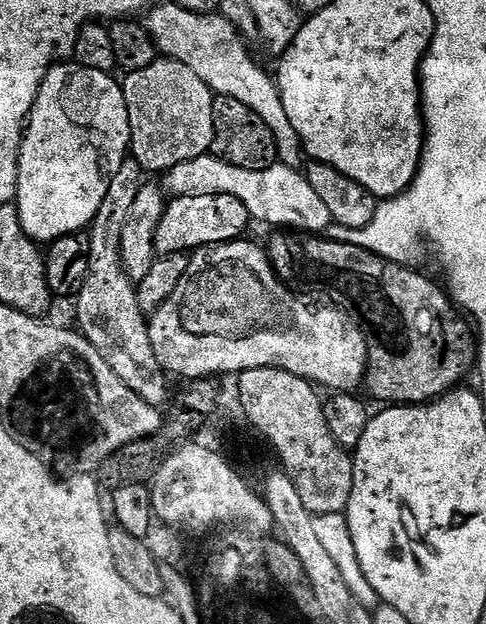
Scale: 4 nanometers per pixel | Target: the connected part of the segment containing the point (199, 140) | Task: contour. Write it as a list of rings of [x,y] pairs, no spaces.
[[[165,57],[157,59],[144,70],[128,73],[123,80],[124,101],[127,102],[128,122],[131,126],[130,155],[146,173],[163,174],[176,165],[208,155],[214,142],[215,94],[199,74],[183,62]]]

